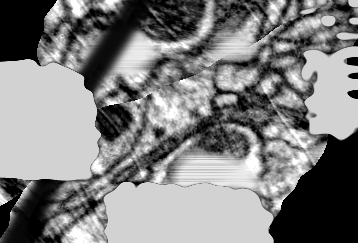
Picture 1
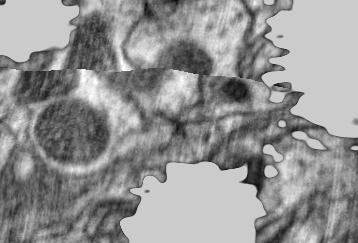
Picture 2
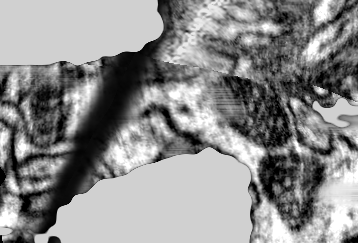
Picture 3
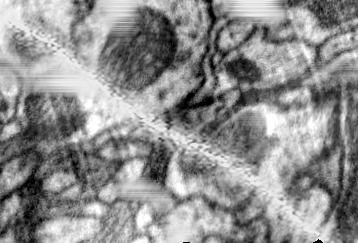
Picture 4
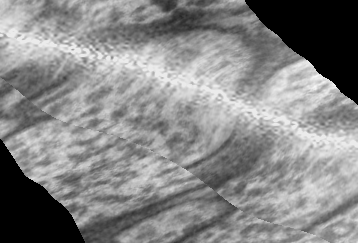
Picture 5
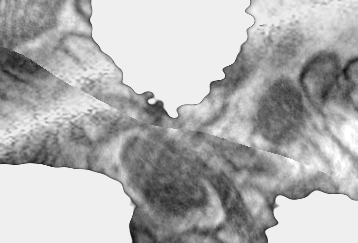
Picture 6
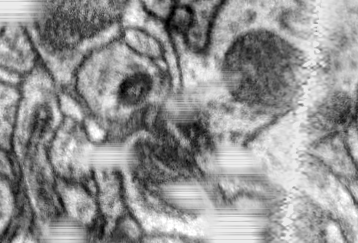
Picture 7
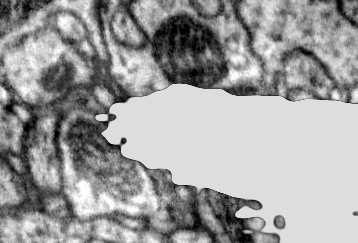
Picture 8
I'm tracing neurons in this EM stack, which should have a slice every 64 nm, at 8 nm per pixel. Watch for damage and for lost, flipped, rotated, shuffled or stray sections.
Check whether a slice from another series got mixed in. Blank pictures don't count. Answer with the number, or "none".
5

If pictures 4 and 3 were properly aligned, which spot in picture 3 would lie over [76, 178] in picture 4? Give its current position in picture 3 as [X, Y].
[246, 43]

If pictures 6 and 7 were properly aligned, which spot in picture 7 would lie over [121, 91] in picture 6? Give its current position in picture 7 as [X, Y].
[164, 106]

